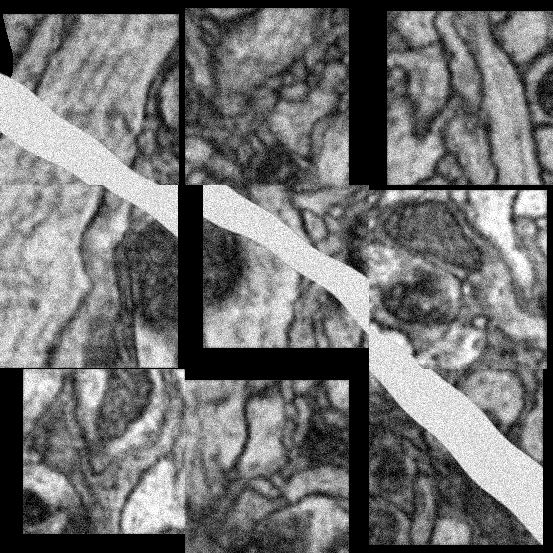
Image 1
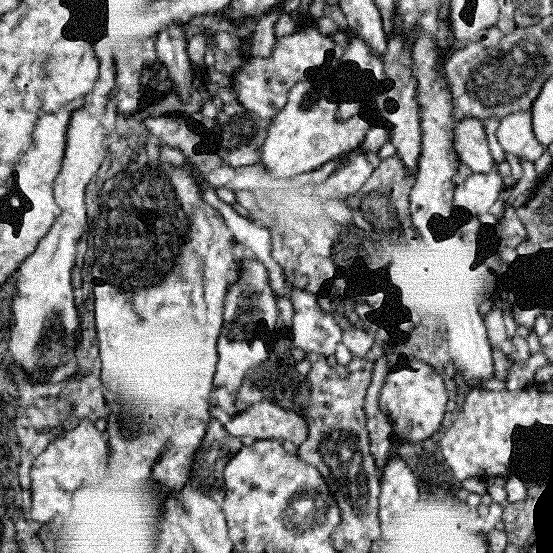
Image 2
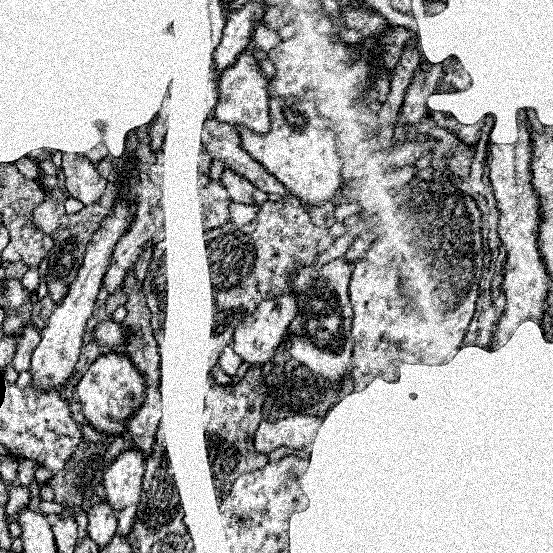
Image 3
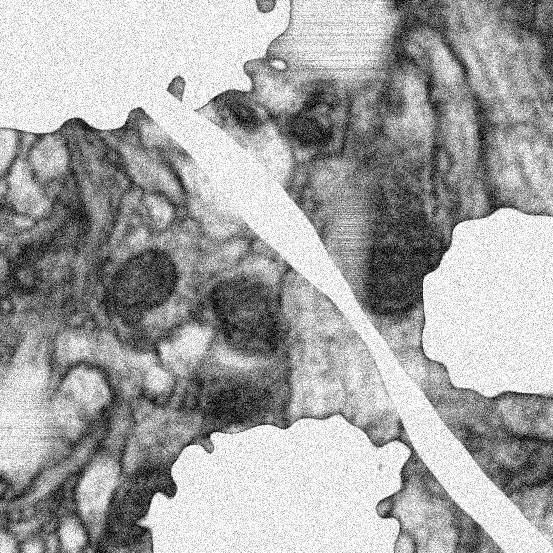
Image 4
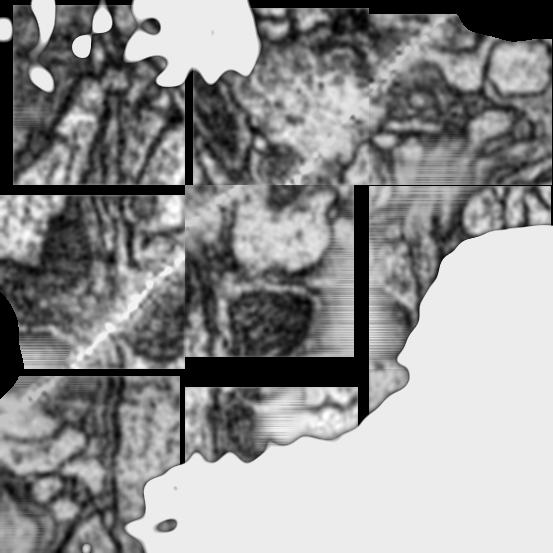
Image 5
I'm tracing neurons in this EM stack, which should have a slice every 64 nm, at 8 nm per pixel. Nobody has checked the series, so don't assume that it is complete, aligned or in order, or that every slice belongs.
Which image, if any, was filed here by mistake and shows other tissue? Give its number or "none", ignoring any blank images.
none

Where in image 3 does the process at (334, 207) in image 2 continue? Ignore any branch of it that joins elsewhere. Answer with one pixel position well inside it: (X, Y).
(241, 214)

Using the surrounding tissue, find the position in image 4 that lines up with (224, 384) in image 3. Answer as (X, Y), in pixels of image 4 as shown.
(154, 399)

